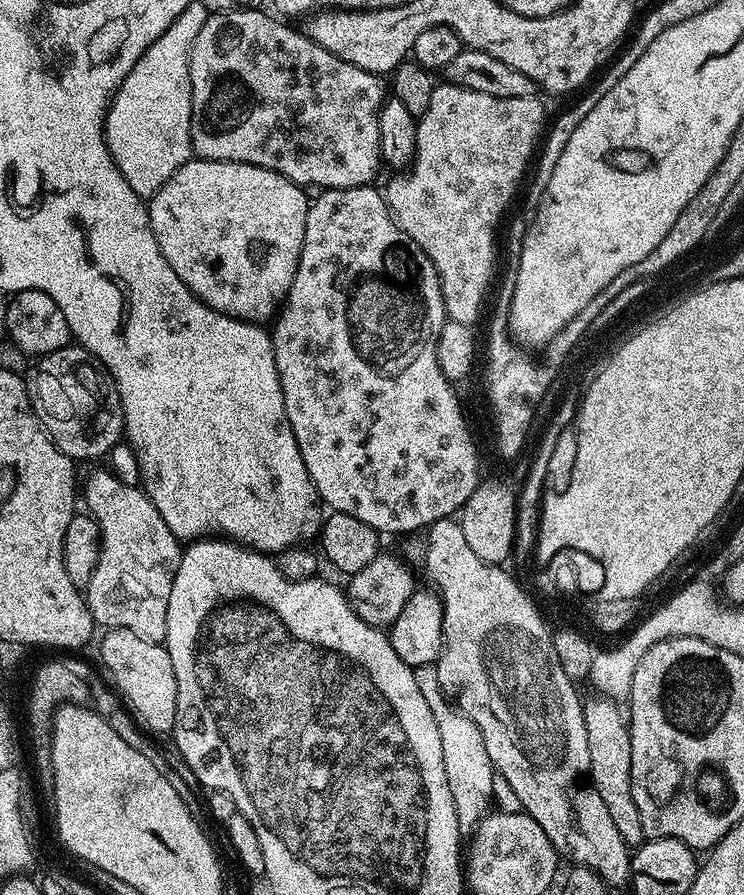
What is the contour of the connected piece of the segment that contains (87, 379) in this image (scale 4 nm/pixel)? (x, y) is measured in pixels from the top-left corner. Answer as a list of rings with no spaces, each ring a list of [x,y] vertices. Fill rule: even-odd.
[[[79,346],[59,348],[49,356],[39,357],[35,361],[36,369],[26,376],[28,397],[32,403],[34,414],[44,425],[52,441],[73,462],[92,460],[95,456],[107,457],[124,436],[124,415],[118,398],[116,381],[108,374],[108,369],[101,366],[89,356],[88,351]]]

